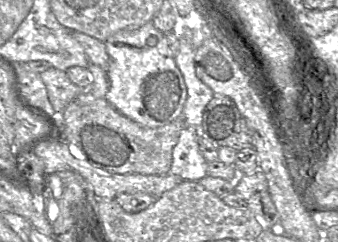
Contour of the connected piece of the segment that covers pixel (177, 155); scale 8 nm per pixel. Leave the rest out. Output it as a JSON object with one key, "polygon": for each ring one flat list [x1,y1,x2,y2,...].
{"polygon":[[195,128,181,131,172,151,169,173,196,182,207,175,207,161,199,151]]}

